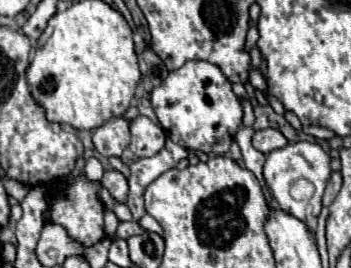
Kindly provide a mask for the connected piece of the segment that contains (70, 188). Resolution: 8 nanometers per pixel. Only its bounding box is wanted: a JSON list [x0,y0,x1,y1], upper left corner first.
[46,175,104,245]

